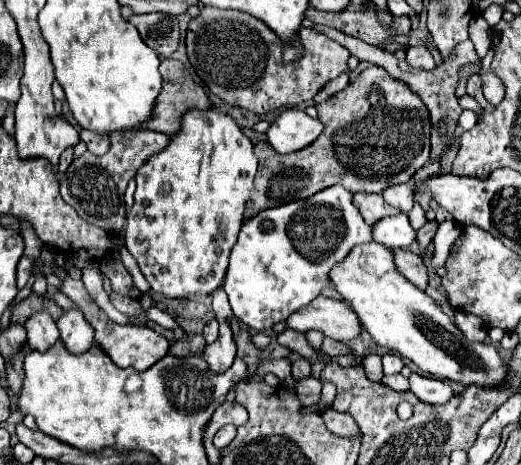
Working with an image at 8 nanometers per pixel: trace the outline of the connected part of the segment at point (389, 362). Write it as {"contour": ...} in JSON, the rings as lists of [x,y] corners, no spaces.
{"contour":[[[385,353],[383,355],[383,373],[385,375],[393,375],[393,373],[399,373],[403,367],[403,359],[395,353]]]}

